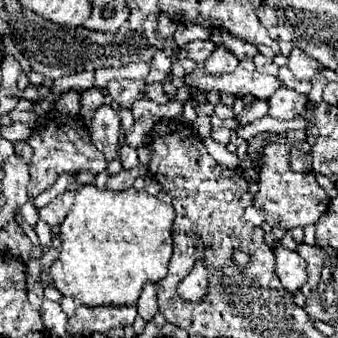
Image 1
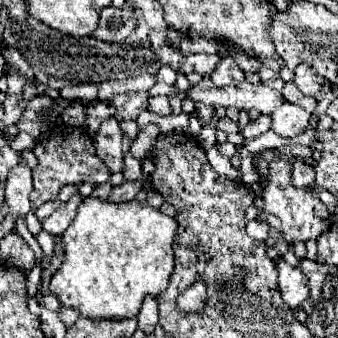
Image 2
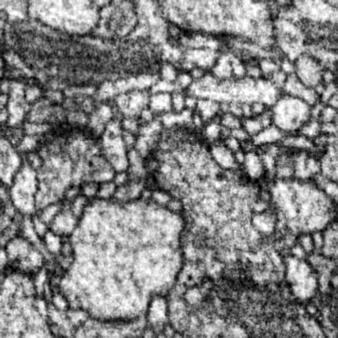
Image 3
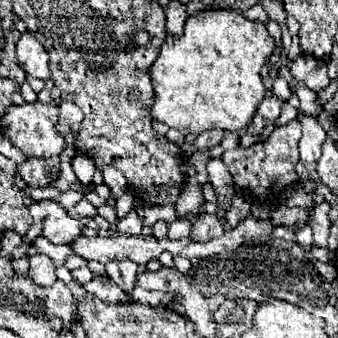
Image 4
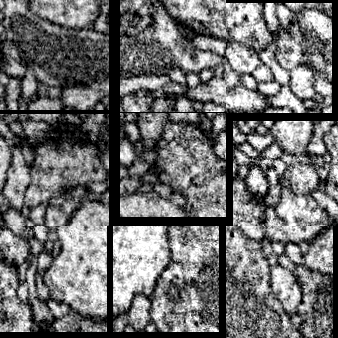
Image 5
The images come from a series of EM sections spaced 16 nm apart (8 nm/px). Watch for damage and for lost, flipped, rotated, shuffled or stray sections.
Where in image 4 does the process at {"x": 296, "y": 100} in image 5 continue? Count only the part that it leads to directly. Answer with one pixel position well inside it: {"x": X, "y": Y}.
{"x": 58, "y": 253}

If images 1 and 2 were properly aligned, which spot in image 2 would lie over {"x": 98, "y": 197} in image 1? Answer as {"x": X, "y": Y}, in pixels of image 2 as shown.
{"x": 101, "y": 208}

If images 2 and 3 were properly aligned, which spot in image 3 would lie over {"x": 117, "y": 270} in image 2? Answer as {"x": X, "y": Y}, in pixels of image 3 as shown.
{"x": 125, "y": 268}

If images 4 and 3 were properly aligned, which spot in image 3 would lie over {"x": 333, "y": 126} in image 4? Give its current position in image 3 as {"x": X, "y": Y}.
{"x": 2, "y": 202}

